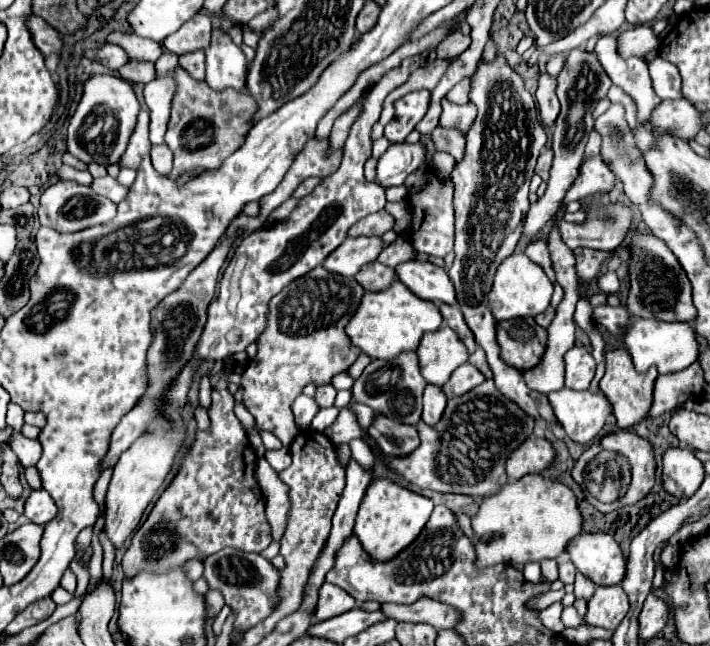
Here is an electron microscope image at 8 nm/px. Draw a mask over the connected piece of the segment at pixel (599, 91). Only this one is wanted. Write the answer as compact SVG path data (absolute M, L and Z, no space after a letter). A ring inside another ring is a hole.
M578 47L568 55L568 61L558 75L558 99L560 99L562 109L560 109L560 115L558 115L558 119L554 123L554 131L552 131L554 163L550 169L550 181L548 181L546 193L534 205L530 205L530 209L524 217L524 231L522 231L524 237L536 239L540 229L556 217L560 201L564 199L566 191L578 177L580 159L584 155L584 147L586 147L590 129L594 127L592 111L596 109L596 103L606 97L610 85L612 85L612 81L608 79L606 71L600 67L600 61L594 59L590 53L586 53L584 47Z

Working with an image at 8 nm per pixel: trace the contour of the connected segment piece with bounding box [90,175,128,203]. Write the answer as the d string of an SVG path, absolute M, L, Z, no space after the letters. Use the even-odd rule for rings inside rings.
M110 175L106 177L98 177L90 183L92 191L96 191L98 195L108 197L114 203L120 203L120 199L124 199L124 195L128 193L128 187L120 187L120 183L116 183L116 179L112 179Z

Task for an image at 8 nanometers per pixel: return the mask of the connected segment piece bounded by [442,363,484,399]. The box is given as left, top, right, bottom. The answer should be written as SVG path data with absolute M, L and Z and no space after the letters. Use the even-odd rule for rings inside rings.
M464 363L464 365L460 365L460 367L452 373L450 381L448 381L442 389L444 389L446 397L452 399L452 397L464 395L466 391L472 391L472 389L474 389L476 385L480 385L482 381L484 381L484 375L482 375L474 365Z

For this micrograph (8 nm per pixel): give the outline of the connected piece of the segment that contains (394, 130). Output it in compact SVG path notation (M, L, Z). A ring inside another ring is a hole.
M412 91L394 103L394 119L384 127L384 137L390 143L402 143L414 125L426 115L430 107L430 91Z

